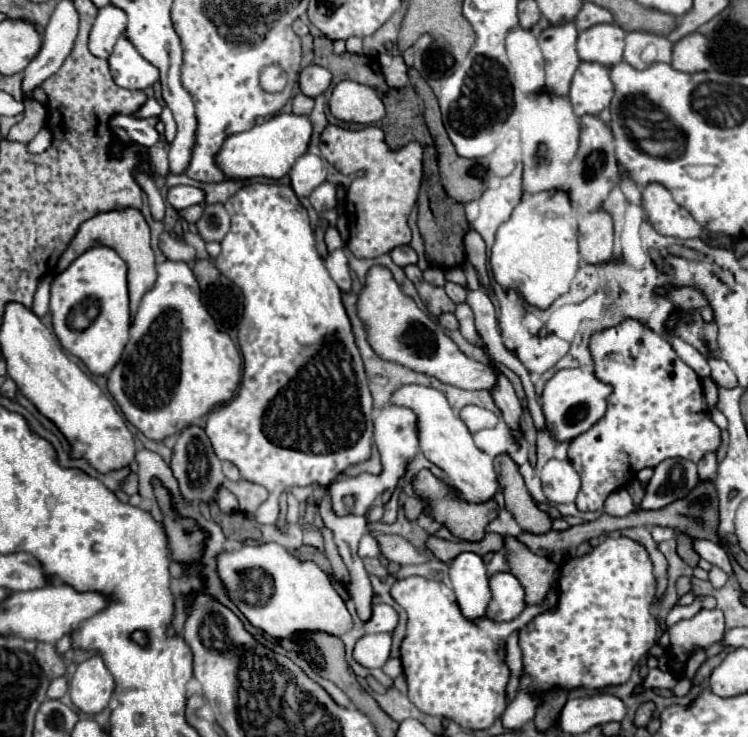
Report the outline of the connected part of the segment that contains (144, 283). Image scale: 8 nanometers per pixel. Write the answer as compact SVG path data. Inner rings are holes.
M124 209L124 211L112 211L112 213L100 213L92 219L88 219L76 233L76 237L72 239L72 245L64 251L64 255L60 257L58 265L56 265L56 273L62 273L64 269L68 269L68 265L80 257L82 253L86 253L90 247L96 245L104 245L114 249L126 263L128 267L128 295L130 295L130 317L134 319L136 309L140 299L144 297L146 291L150 291L156 283L156 265L154 265L154 253L150 249L150 227L146 225L142 213L138 209Z

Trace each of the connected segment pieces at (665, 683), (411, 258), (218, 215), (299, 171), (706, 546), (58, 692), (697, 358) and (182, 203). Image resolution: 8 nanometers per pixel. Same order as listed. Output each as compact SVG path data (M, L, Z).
M650 669L648 671L648 677L644 679L644 683L640 685L640 691L646 687L646 689L652 689L652 687L660 687L660 689L674 689L676 685L676 677L670 673L670 671L662 671L662 669Z
M404 245L404 247L396 247L390 255L392 255L394 263L400 265L400 267L416 265L416 263L418 263L418 255L416 255L416 251L414 251L412 247L408 247L408 245Z
M222 203L204 205L204 213L196 221L196 229L198 229L198 235L206 243L222 241L224 235L228 233L228 229L230 229L230 217L228 217L224 205Z
M304 153L290 169L290 185L298 197L308 197L320 183L326 181L326 167L320 155Z
M696 539L696 541L694 541L694 549L696 549L696 553L698 553L702 559L710 561L712 565L716 565L716 567L720 567L722 571L726 571L728 575L732 575L732 565L730 565L728 553L724 551L722 545L718 545L718 543L714 543L714 541L708 541L708 539Z
M56 677L48 689L48 697L50 699L60 699L64 693L68 691L68 681L66 677Z
M672 339L672 345L678 353L678 357L686 363L686 365L692 365L692 369L696 369L696 373L700 373L700 377L710 377L710 367L708 367L708 361L706 357L692 345L688 345L686 341L682 339Z
M178 185L168 191L168 203L174 209L186 209L186 207L204 203L204 199L206 199L206 193L198 187L190 187L190 185Z

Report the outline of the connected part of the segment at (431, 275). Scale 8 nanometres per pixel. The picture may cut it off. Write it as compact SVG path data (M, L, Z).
M428 267L424 273L424 281L428 281L428 283L432 283L432 285L444 285L446 283L446 279L444 279L444 271L442 269L438 269L438 267Z

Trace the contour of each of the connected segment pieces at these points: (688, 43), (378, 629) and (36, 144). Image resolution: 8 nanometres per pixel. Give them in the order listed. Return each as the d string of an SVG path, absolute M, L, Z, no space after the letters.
M690 33L682 37L678 43L674 43L670 65L684 73L706 71L710 67L706 37L700 33Z
M378 603L372 609L372 619L364 623L366 633L392 633L398 625L398 613L386 603Z
M42 129L42 131L28 143L28 151L30 151L30 153L42 153L42 151L46 151L46 149L50 147L50 143L52 143L50 131L48 131L48 129Z

